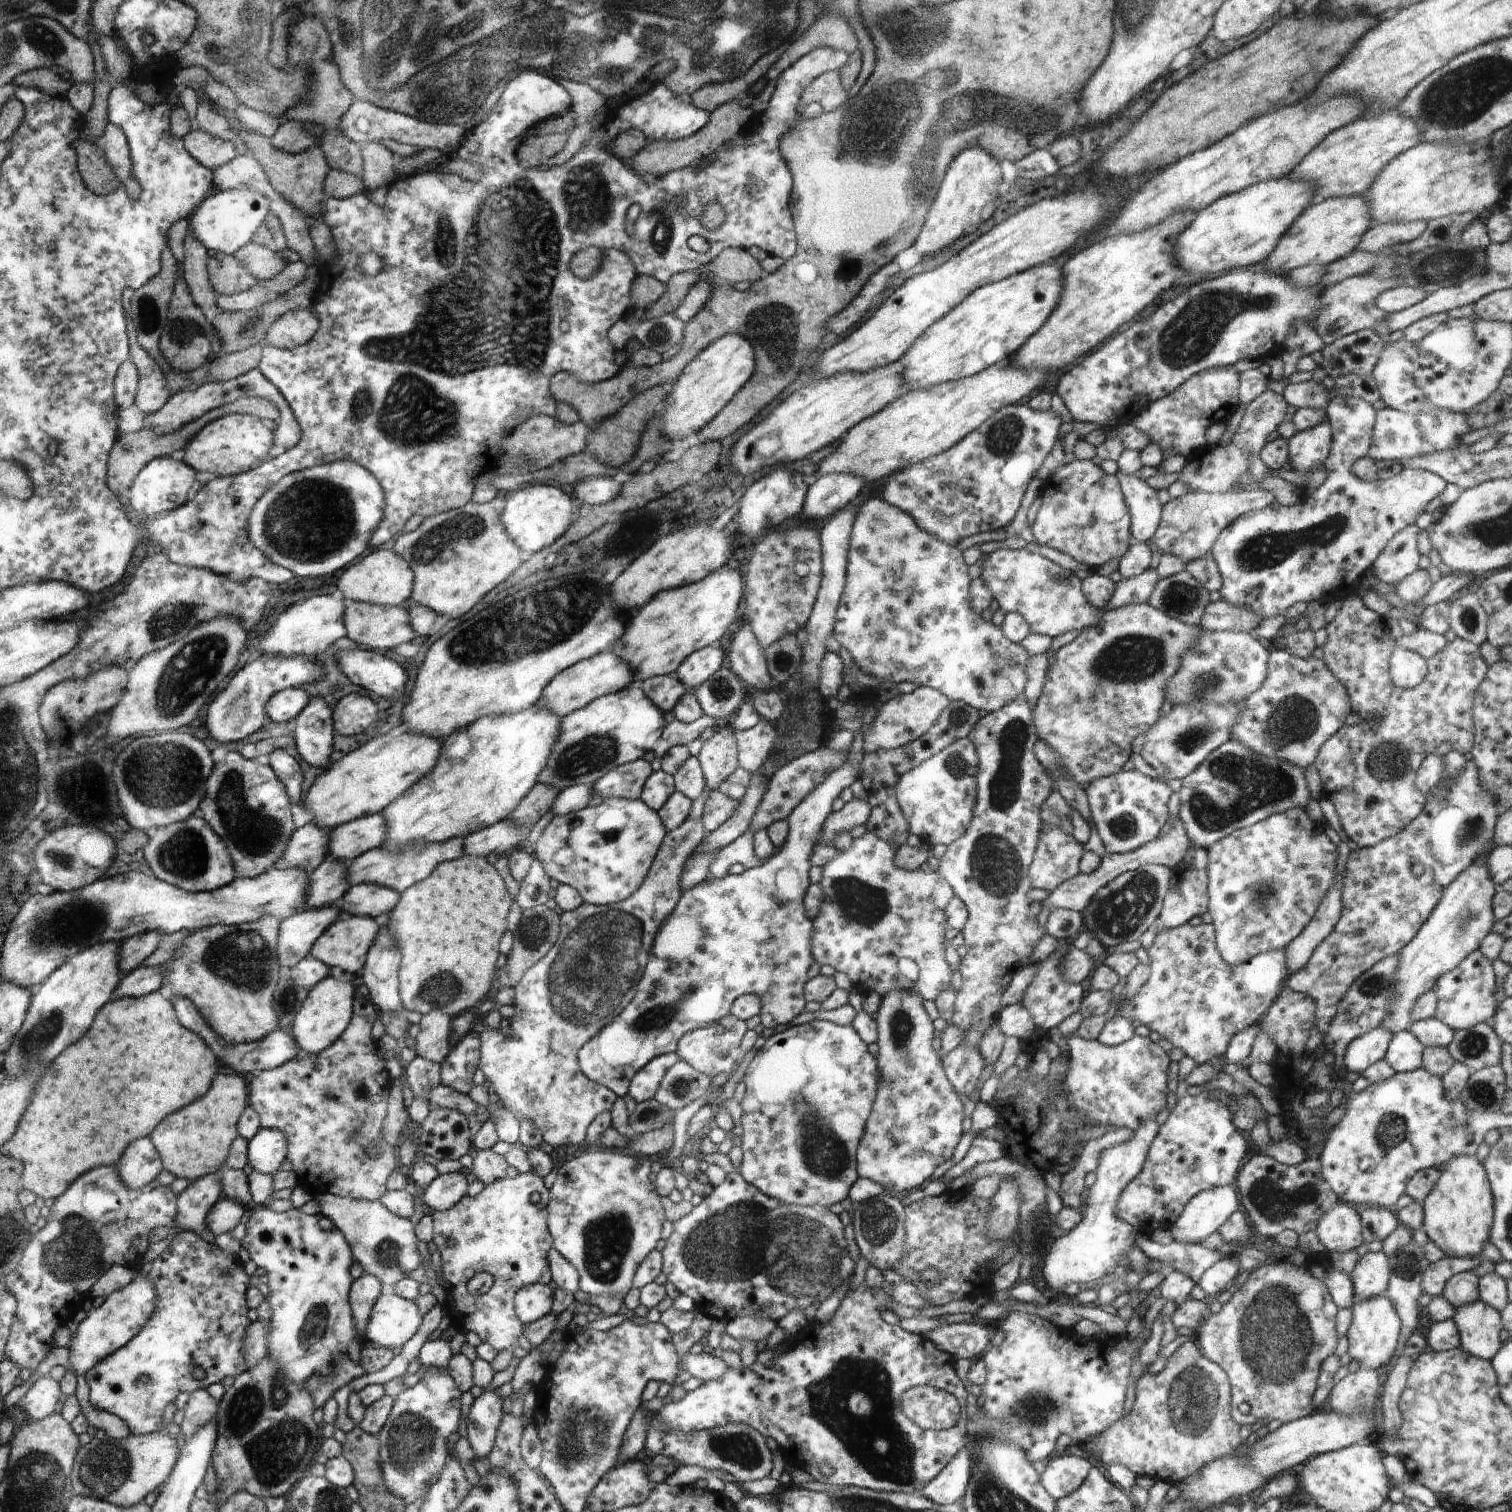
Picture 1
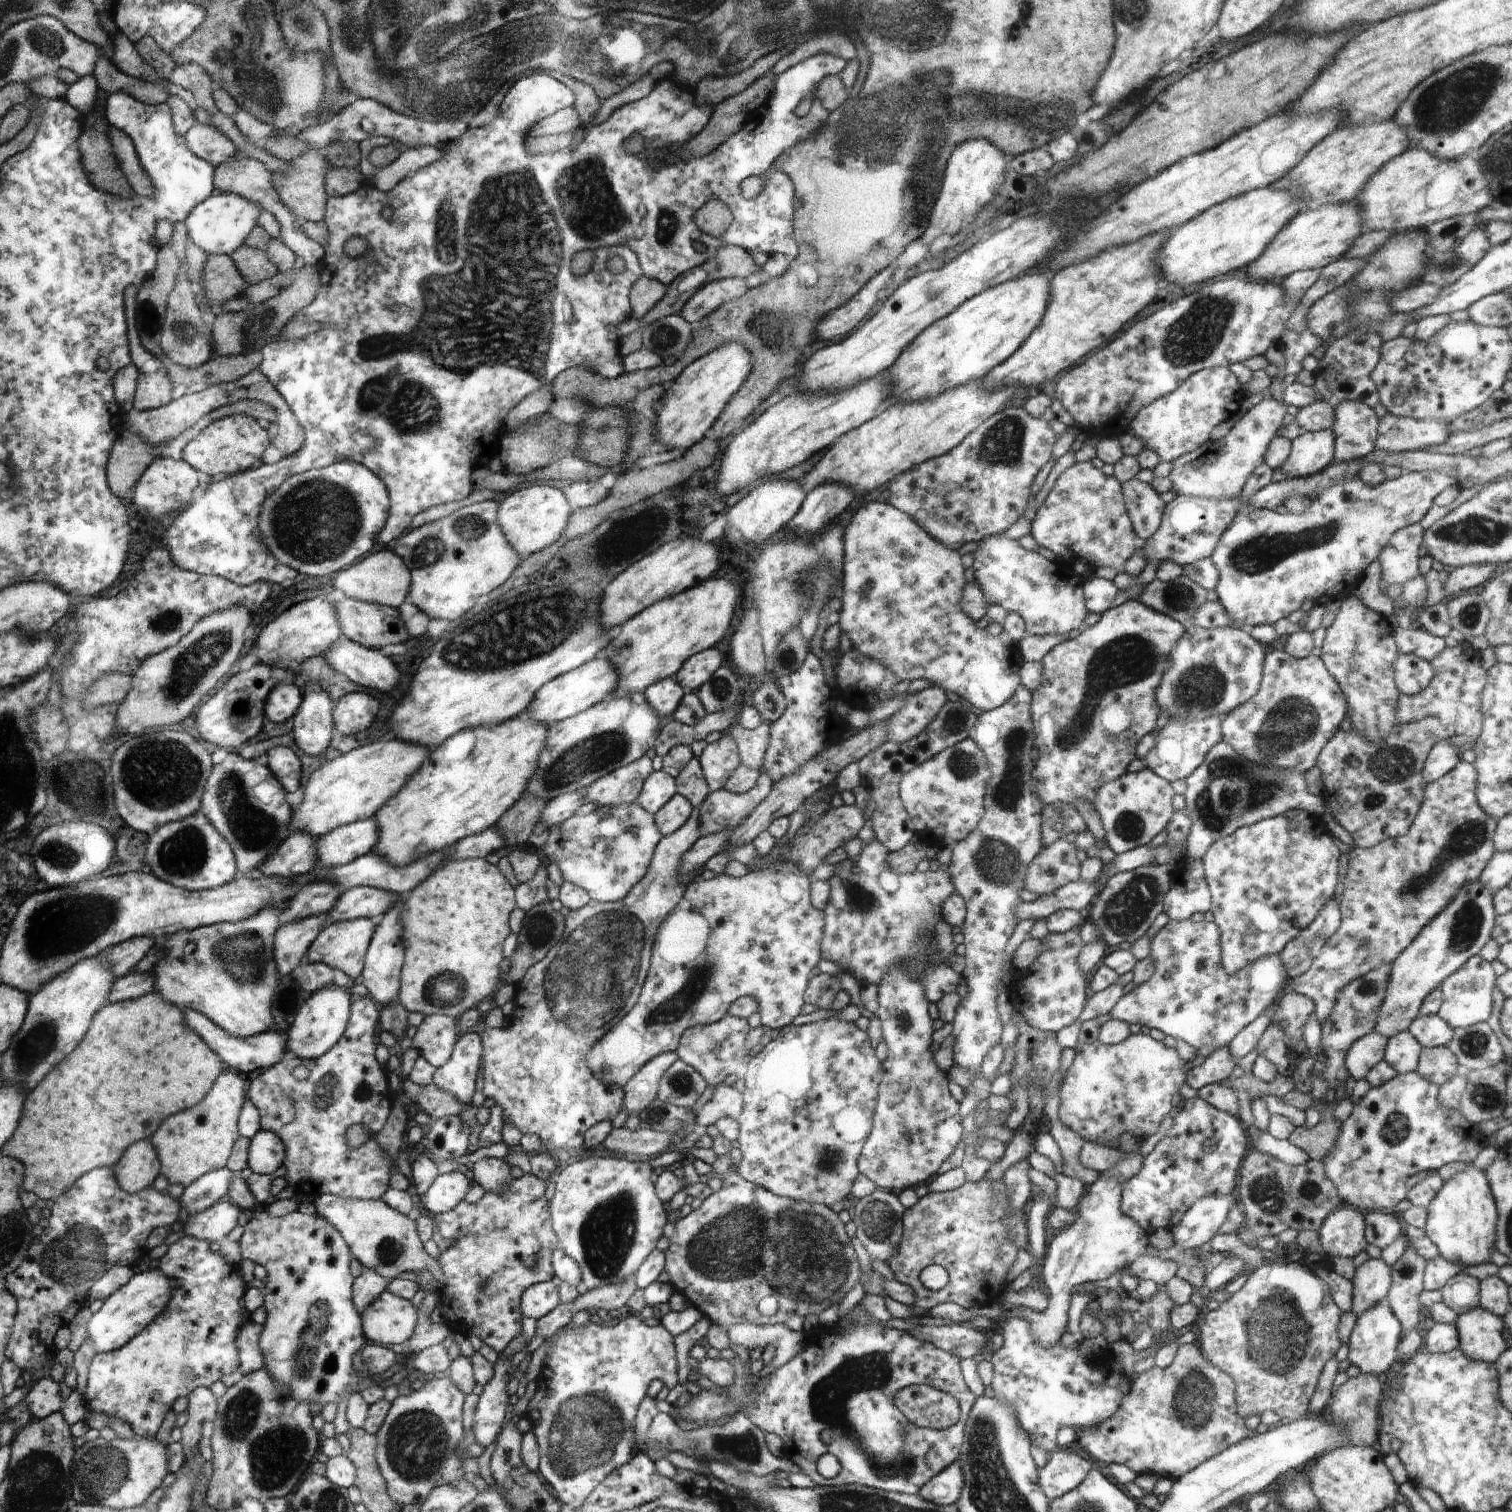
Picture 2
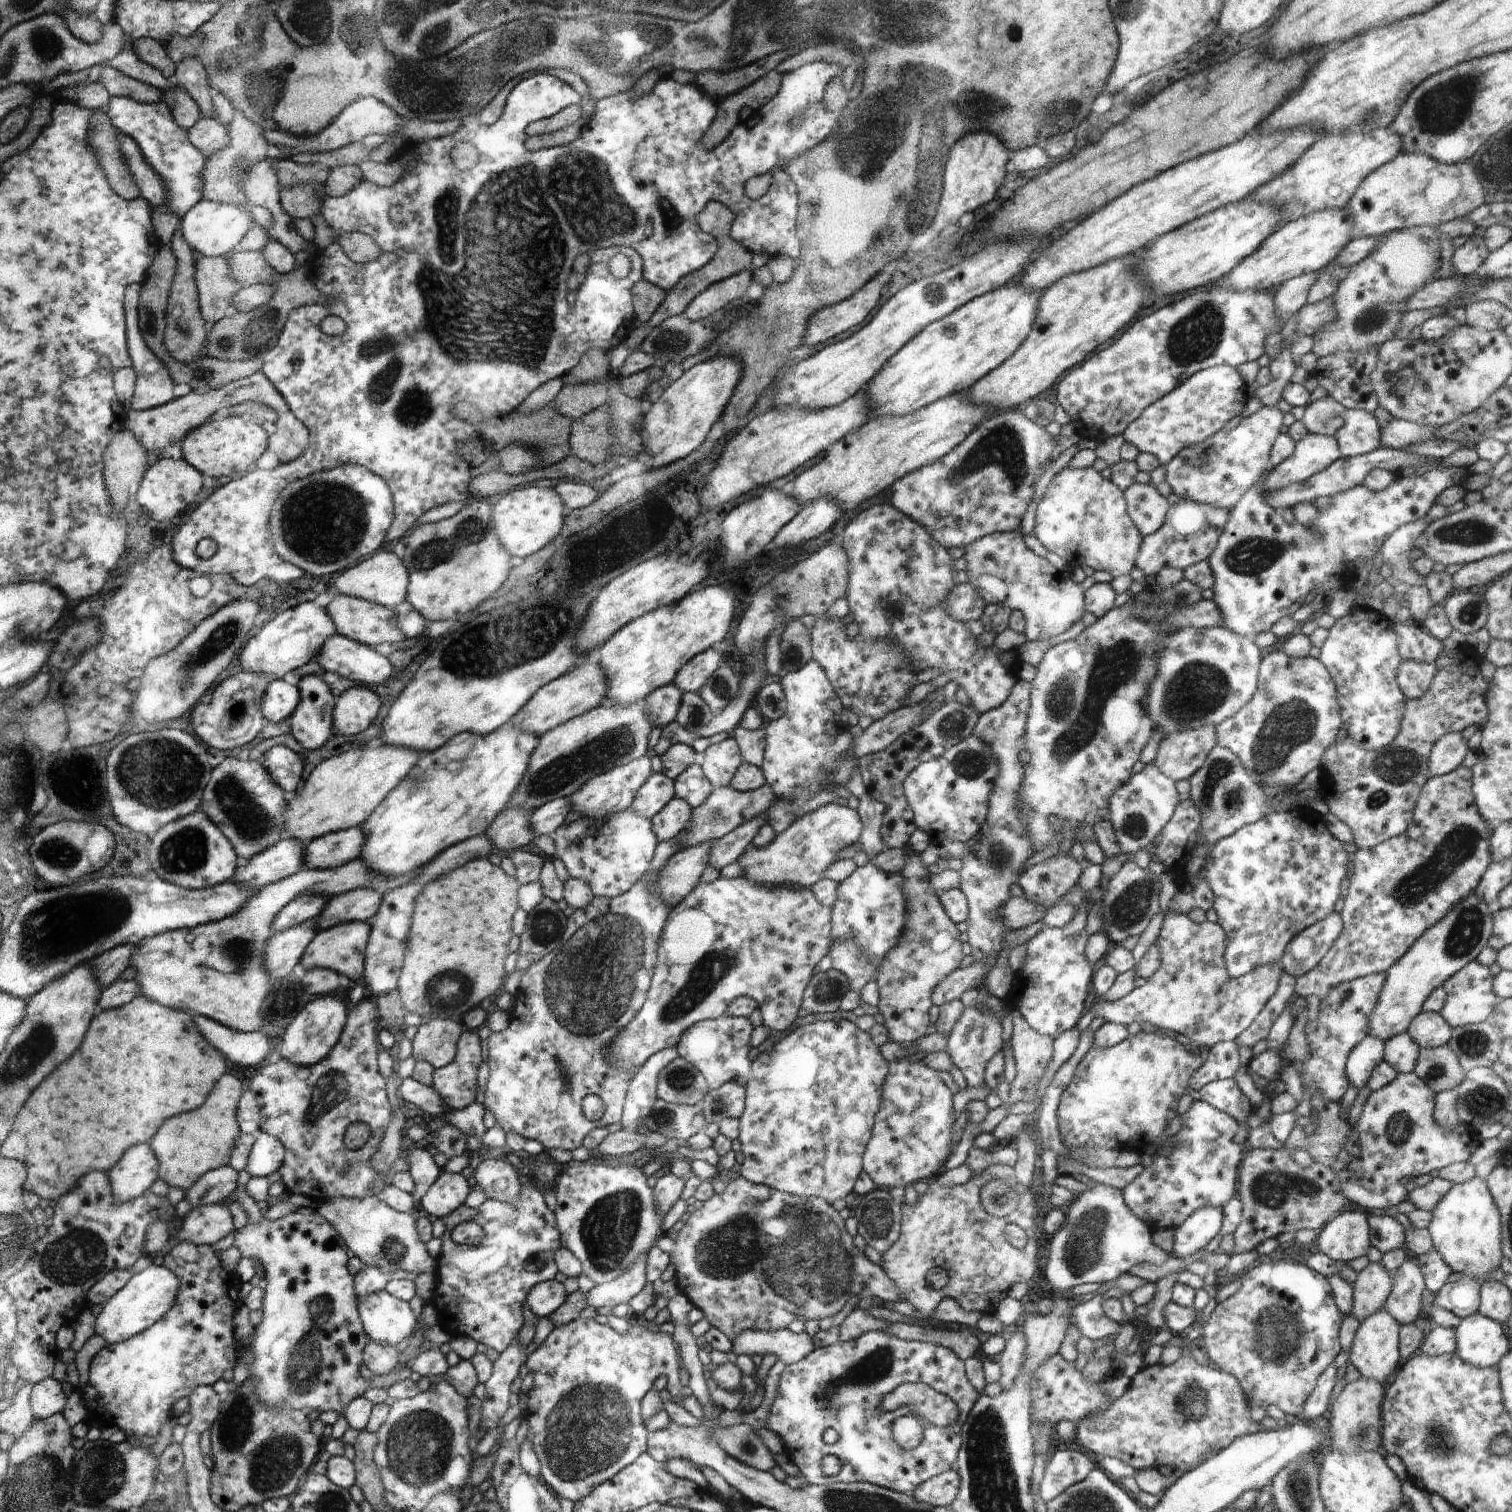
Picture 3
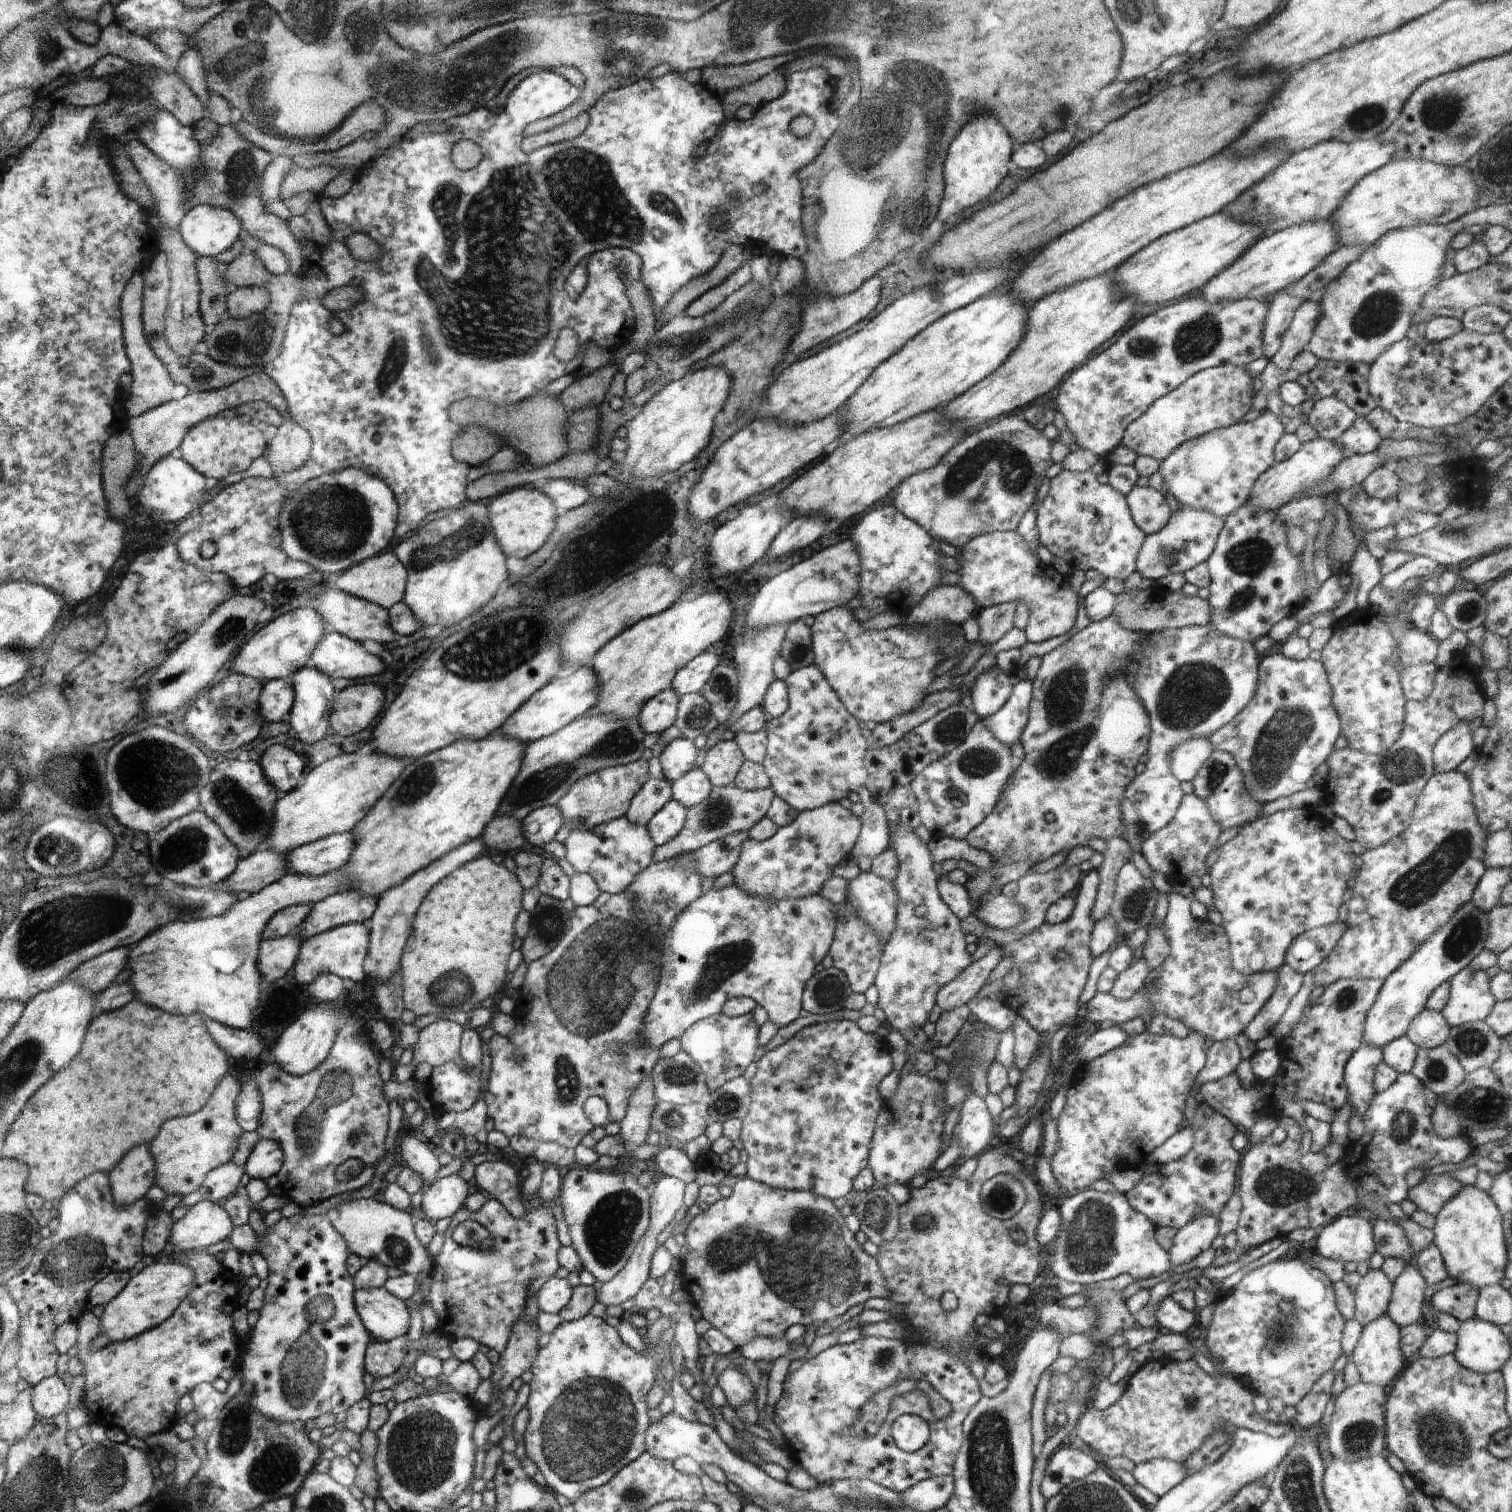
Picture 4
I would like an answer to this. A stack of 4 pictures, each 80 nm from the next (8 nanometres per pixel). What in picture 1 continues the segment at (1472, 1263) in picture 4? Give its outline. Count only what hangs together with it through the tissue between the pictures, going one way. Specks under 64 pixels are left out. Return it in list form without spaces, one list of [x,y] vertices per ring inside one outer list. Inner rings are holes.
[[[1475,1155],[1454,1157],[1447,1162],[1446,1169],[1440,1173],[1434,1188],[1422,1204],[1423,1229],[1429,1240],[1438,1246],[1446,1256],[1460,1258],[1482,1256],[1482,1247],[1489,1241],[1493,1223],[1493,1206],[1493,1194],[1483,1163]]]

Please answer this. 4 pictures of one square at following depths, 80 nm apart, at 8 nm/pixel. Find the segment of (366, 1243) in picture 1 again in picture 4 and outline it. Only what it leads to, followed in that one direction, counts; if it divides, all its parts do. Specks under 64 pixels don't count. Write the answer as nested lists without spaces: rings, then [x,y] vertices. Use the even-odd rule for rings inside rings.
[[[369,1198],[343,1204],[330,1210],[327,1215],[345,1239],[350,1252],[368,1260],[377,1260],[385,1267],[398,1268],[413,1276],[432,1268],[430,1266],[432,1256],[428,1256],[426,1248],[418,1242],[419,1238],[416,1238],[417,1234],[414,1234],[415,1226],[408,1212],[400,1212],[386,1202]]]

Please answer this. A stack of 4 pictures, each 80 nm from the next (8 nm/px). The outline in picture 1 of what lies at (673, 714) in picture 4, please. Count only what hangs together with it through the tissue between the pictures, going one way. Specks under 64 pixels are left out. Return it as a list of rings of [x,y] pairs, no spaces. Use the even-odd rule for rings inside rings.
[[[676,673],[646,679],[640,687],[658,708],[666,712],[672,711],[674,705],[687,691],[687,687],[680,682]]]

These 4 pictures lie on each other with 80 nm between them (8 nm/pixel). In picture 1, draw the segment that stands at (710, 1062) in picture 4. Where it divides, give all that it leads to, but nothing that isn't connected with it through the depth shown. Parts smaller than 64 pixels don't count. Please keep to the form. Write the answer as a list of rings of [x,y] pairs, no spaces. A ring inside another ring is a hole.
[[[733,1014],[722,1017],[720,1021],[712,1025],[700,1027],[682,1036],[680,1044],[677,1045],[676,1053],[684,1062],[690,1063],[696,1070],[710,1078],[718,1076],[720,1072],[733,1073],[734,1064],[740,1058],[740,1040],[746,1032],[746,1021],[736,1018]]]

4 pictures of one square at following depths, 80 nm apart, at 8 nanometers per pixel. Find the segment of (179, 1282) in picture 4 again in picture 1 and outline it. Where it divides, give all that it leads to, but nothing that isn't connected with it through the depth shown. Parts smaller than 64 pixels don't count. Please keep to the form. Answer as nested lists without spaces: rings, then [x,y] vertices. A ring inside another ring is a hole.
[[[137,1276],[122,1290],[110,1294],[100,1307],[88,1312],[78,1326],[77,1337],[68,1346],[72,1370],[76,1371],[78,1376],[86,1374],[97,1362],[124,1348],[141,1332],[159,1301],[153,1284],[148,1277]]]

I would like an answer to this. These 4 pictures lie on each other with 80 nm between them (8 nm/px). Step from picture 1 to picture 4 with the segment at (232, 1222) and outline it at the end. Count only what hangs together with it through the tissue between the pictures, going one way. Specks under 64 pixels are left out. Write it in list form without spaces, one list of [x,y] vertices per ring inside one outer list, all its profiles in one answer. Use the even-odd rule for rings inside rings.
[[[200,1201],[172,1225],[170,1248],[178,1251],[202,1250],[228,1239],[233,1228],[220,1203]]]

